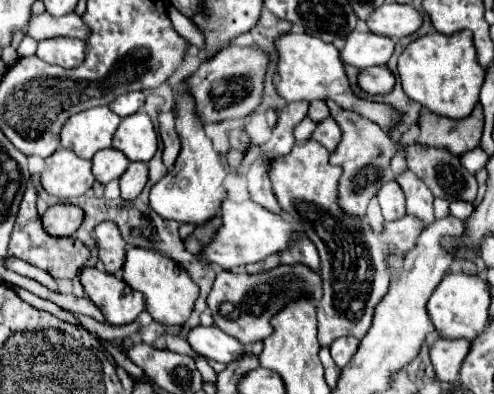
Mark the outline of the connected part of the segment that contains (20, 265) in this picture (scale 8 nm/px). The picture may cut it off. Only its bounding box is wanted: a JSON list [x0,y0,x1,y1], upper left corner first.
[3,257,58,292]

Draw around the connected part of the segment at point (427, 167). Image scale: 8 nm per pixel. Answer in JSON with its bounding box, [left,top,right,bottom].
[408,144,476,204]

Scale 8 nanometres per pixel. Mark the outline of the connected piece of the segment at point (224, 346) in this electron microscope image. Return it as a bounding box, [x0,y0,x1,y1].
[184,326,246,364]

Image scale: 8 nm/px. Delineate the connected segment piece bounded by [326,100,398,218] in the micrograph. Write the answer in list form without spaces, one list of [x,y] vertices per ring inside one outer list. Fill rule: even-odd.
[[[326,100],[326,104],[330,108],[330,114],[336,118],[336,122],[340,124],[340,128],[344,132],[338,148],[330,154],[330,162],[344,170],[340,176],[340,182],[338,182],[338,206],[348,216],[364,218],[368,202],[378,192],[382,172],[390,166],[390,160],[396,154],[398,146],[394,146],[390,142],[390,138],[382,132],[382,128],[378,124],[374,124],[372,120],[360,116],[358,112],[340,108],[340,104],[336,104],[334,100]]]

